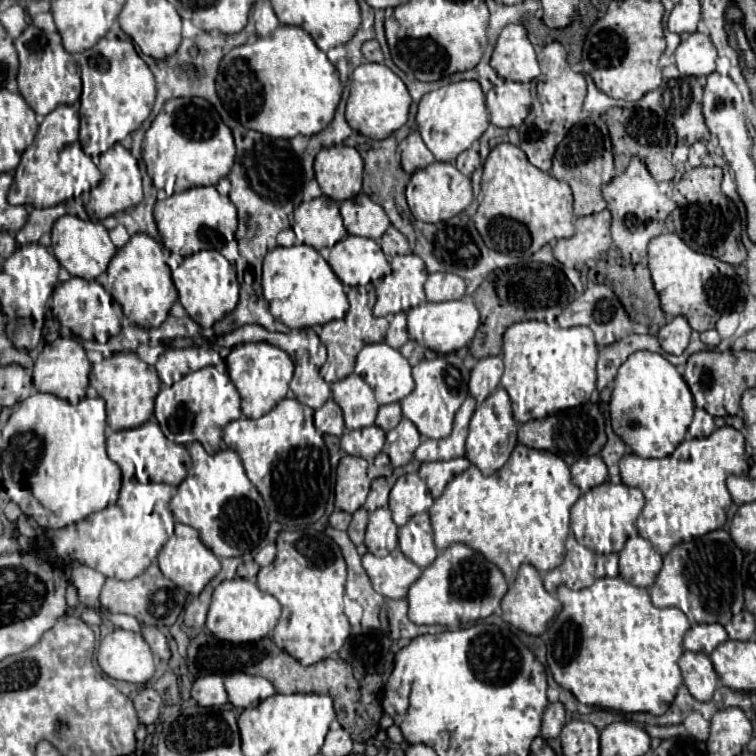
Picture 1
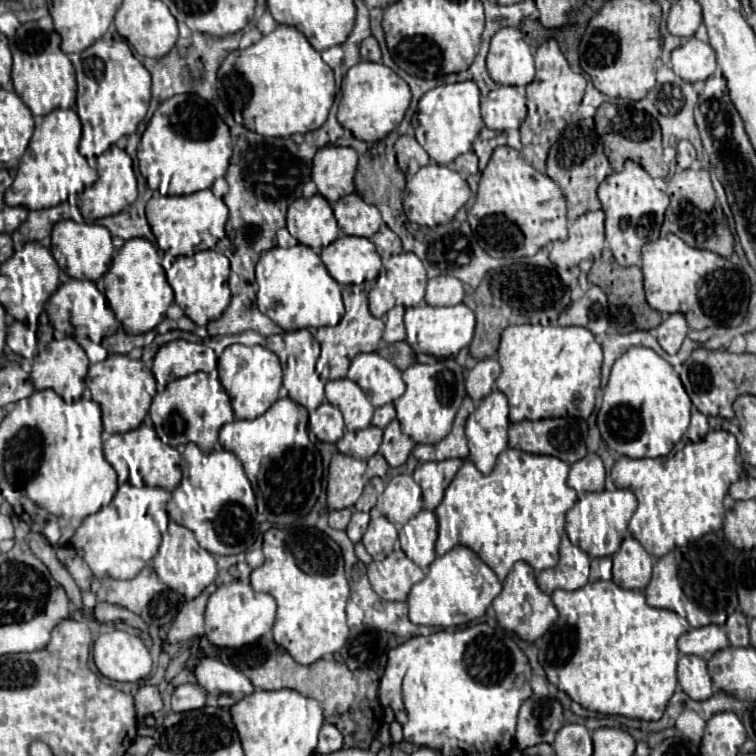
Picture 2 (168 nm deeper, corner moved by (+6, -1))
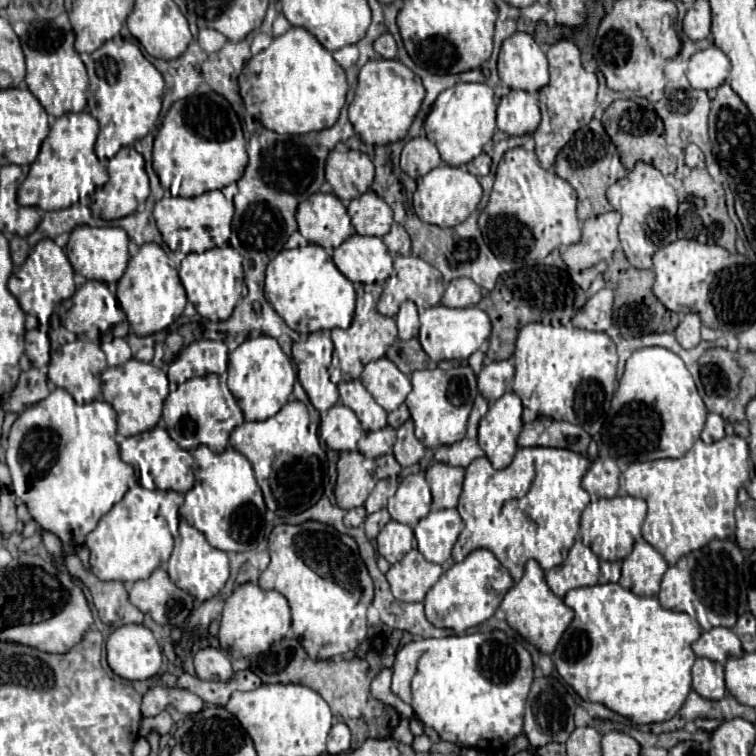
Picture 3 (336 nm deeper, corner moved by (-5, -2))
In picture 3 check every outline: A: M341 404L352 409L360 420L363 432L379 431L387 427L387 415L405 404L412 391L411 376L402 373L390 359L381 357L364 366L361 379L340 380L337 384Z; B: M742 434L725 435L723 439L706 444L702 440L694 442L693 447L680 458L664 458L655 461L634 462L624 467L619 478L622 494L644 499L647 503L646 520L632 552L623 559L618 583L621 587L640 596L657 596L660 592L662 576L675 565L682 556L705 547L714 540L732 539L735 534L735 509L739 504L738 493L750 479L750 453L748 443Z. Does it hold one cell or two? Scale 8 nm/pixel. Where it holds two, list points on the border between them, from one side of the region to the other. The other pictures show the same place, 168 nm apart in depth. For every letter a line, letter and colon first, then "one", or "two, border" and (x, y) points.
A: two, border (361, 379), (361, 383), (371, 396), (388, 412)
B: two, border (642, 540), (645, 539), (651, 544), (669, 565)

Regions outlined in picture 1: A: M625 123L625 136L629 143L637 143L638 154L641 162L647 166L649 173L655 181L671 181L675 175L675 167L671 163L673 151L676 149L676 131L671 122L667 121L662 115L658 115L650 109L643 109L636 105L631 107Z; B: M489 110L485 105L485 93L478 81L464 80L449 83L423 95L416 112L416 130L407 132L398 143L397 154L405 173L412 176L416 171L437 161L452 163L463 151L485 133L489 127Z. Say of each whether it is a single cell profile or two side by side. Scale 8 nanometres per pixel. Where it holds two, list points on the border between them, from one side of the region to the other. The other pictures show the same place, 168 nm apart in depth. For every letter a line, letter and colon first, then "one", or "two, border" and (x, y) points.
A: one
B: two, border (417, 128), (422, 141), (435, 160)

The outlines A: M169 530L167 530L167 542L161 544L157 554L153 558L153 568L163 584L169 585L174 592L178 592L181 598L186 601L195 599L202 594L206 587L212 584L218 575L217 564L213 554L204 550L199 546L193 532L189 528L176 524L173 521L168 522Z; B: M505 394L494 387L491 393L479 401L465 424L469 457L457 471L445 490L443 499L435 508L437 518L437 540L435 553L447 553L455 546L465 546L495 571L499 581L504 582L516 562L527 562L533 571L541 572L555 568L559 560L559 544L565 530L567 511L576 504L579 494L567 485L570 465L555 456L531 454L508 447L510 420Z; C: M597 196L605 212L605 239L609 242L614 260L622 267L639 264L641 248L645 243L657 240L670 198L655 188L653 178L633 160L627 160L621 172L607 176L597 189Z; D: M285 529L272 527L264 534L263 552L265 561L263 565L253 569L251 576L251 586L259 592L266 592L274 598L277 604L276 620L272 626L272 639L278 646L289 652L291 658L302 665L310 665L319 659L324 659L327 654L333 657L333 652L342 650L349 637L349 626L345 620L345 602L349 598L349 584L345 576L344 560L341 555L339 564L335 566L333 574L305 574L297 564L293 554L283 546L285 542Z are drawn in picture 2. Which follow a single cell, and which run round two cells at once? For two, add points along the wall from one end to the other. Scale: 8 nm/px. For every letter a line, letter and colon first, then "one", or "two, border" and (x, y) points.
A: one
B: two, border (507, 446), (498, 455), (492, 469), (486, 474), (481, 472), (467, 459)
C: one
D: one

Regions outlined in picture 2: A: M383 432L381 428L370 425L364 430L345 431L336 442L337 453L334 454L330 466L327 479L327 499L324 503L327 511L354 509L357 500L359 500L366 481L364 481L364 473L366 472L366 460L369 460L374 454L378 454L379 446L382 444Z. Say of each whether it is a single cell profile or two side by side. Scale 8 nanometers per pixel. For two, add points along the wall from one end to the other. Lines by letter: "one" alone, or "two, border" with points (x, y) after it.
A: two, border (337, 452), (352, 455), (365, 461)

